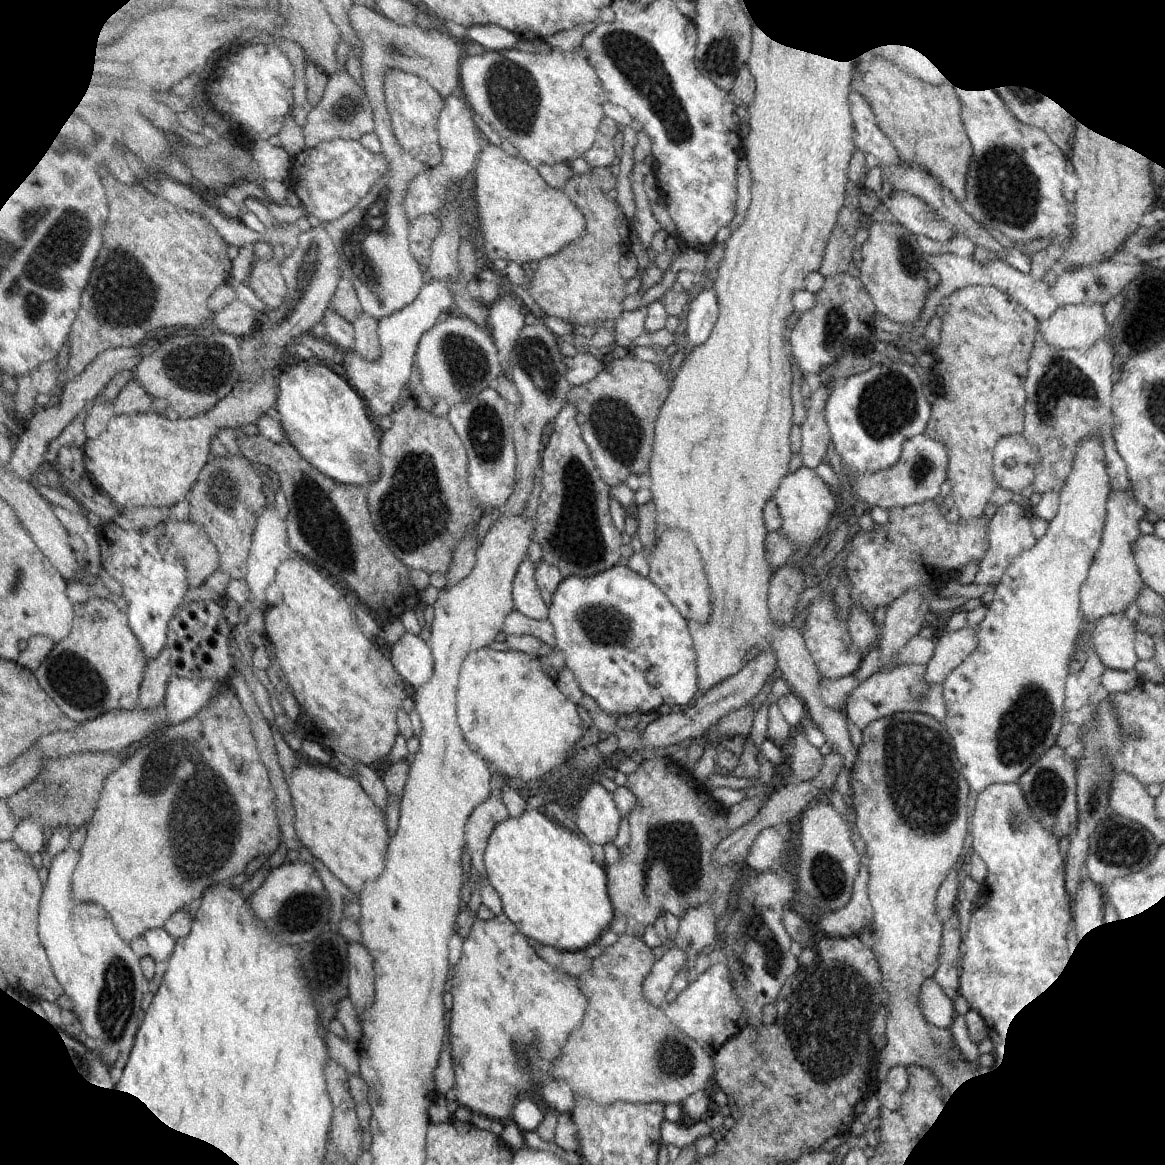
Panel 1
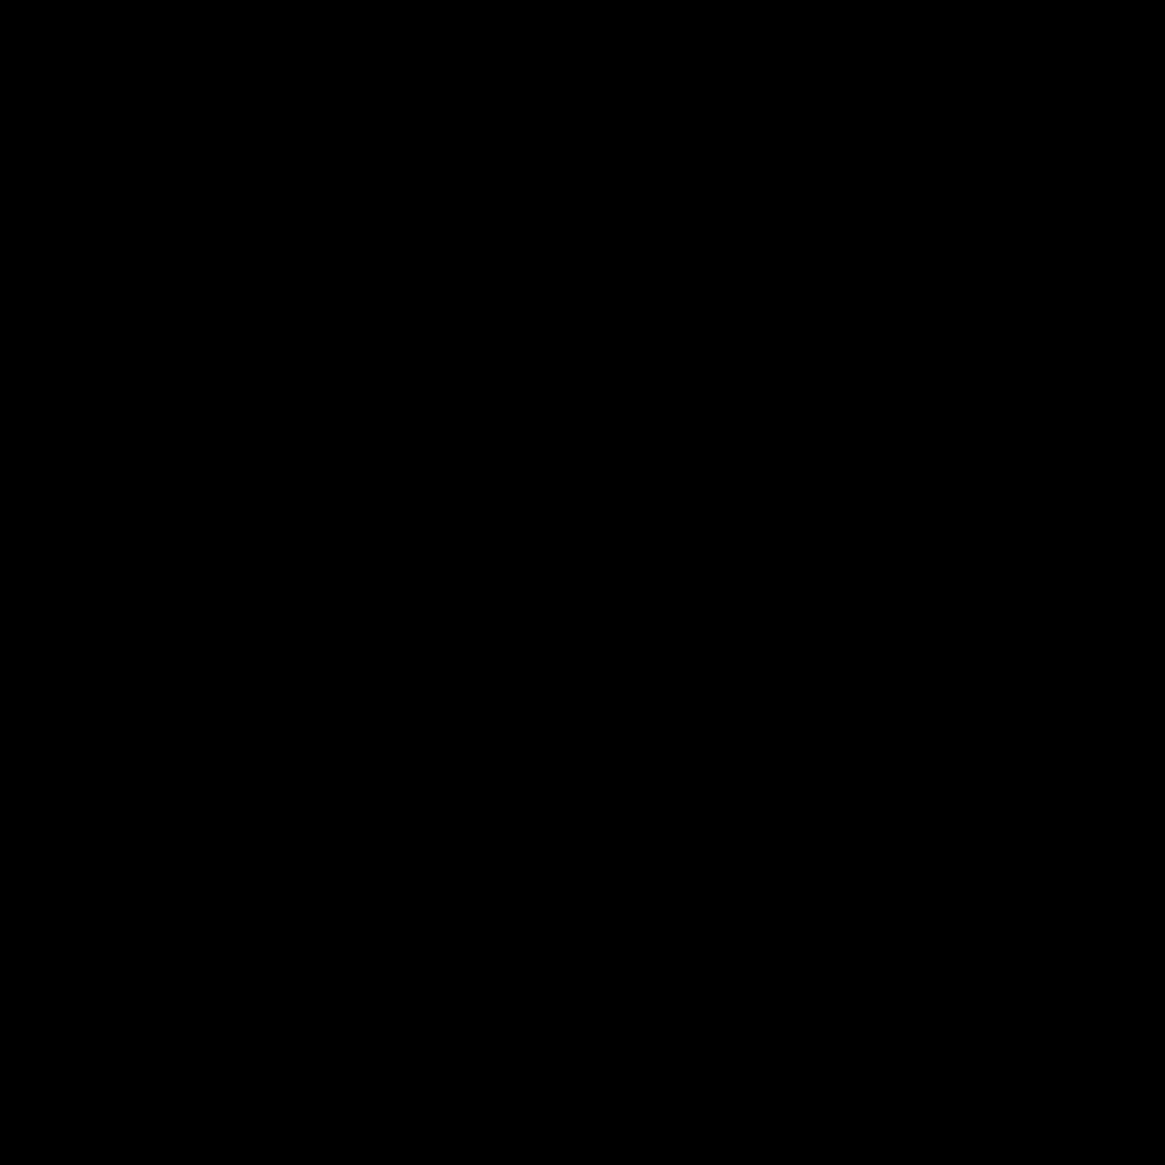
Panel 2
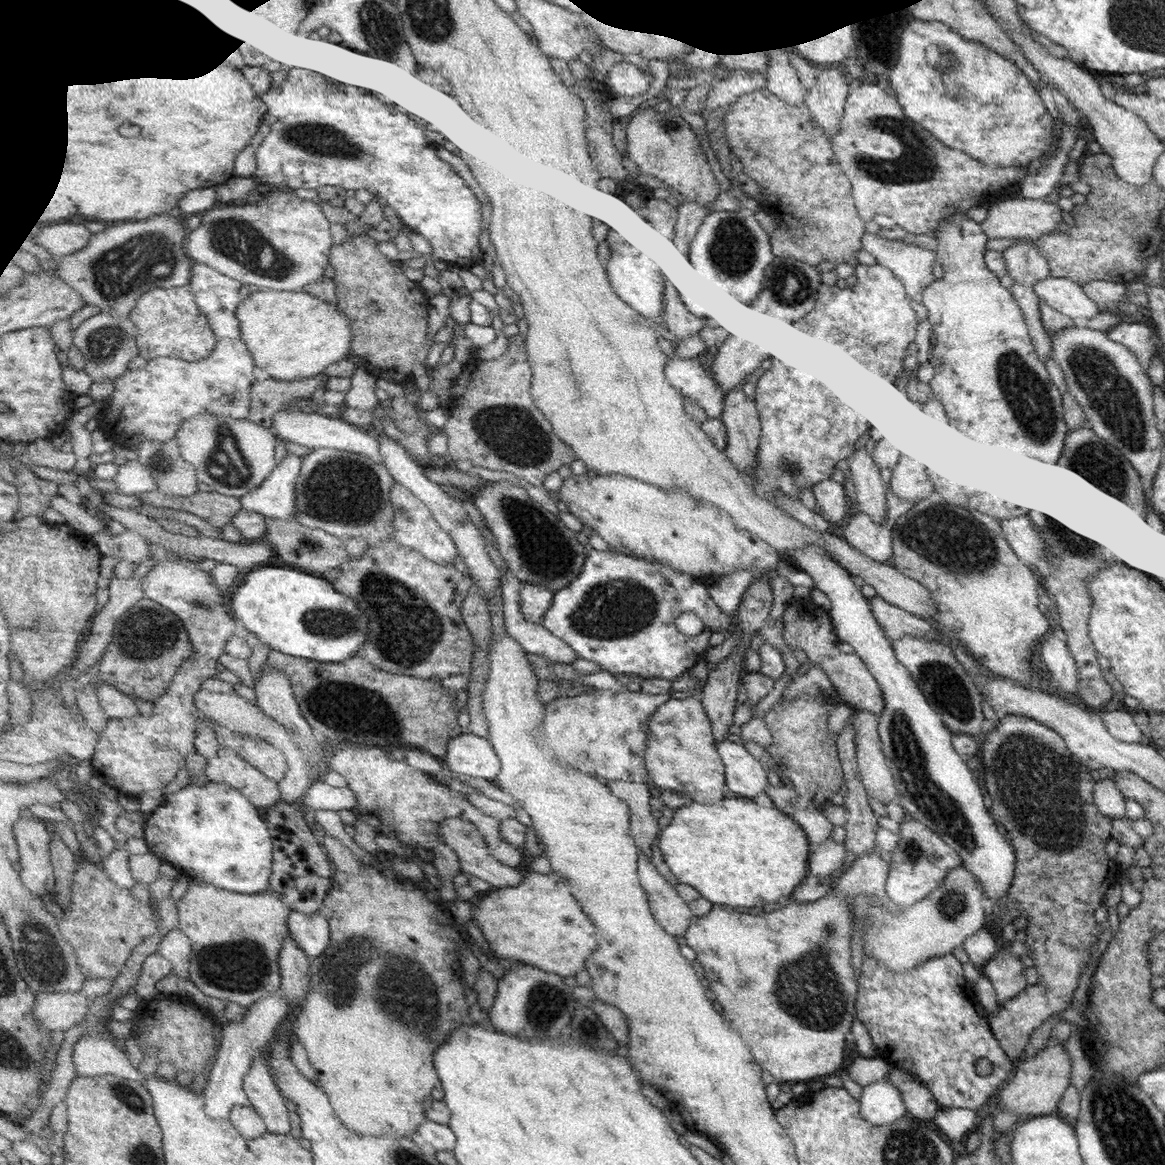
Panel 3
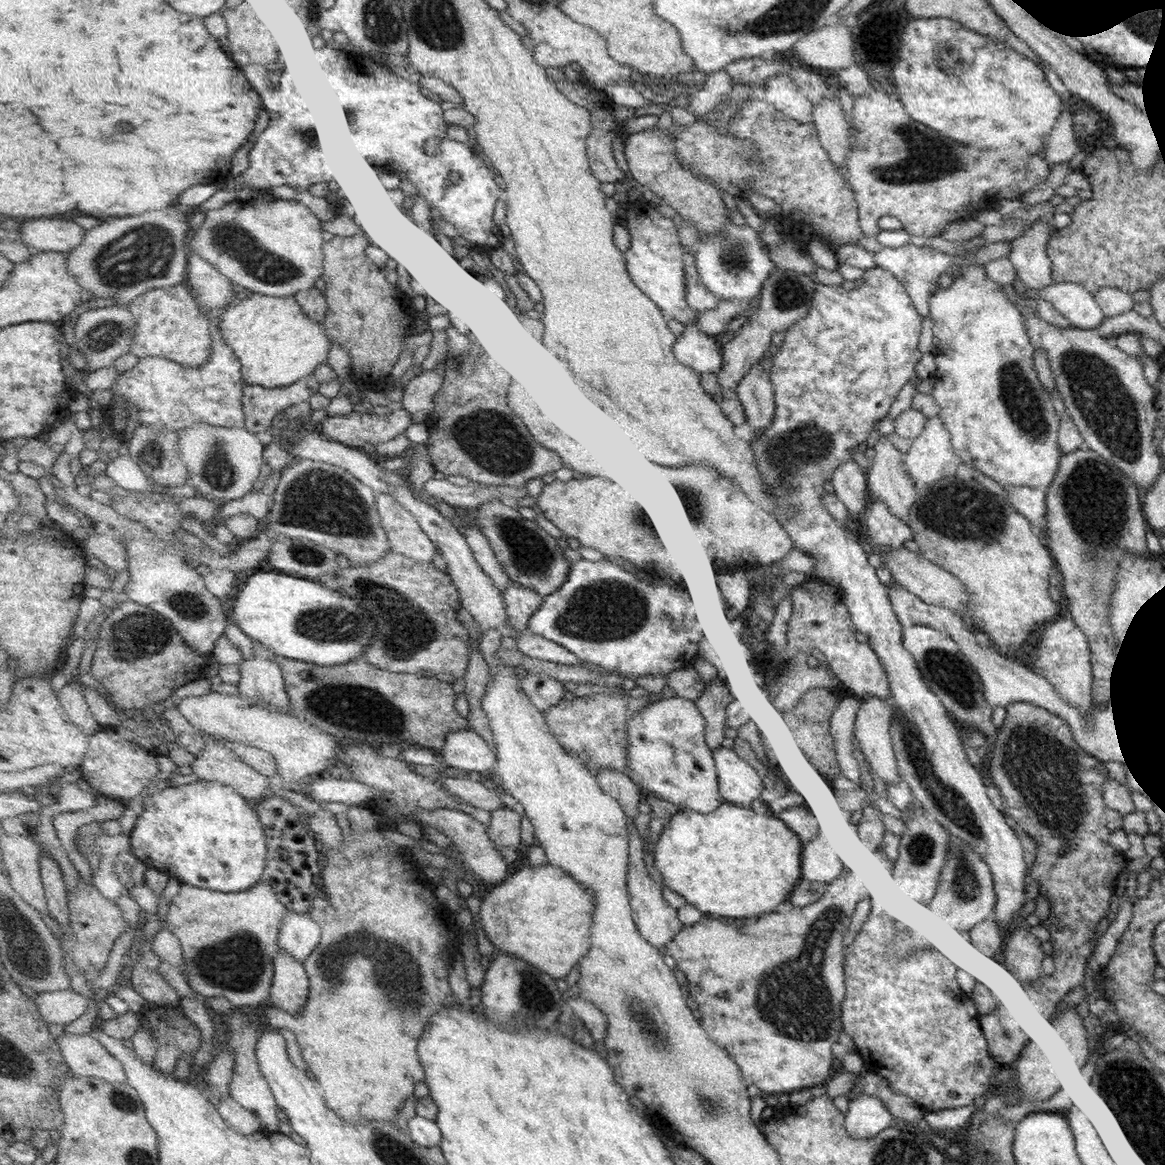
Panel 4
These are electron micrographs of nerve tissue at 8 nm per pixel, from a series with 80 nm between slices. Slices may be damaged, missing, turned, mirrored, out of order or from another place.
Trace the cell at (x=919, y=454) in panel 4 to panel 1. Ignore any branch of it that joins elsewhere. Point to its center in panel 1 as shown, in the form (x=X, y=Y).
(x=952, y=649)

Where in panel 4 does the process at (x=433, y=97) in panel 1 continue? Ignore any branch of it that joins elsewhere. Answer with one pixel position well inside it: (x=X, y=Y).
(x=170, y=325)

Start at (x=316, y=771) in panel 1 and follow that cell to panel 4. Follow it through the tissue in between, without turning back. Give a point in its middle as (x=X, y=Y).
(x=542, y=914)

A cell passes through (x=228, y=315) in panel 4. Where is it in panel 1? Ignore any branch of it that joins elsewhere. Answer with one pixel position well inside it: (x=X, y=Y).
(x=522, y=220)

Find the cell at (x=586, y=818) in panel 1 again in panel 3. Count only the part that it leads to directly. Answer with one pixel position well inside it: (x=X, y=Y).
(x=740, y=855)

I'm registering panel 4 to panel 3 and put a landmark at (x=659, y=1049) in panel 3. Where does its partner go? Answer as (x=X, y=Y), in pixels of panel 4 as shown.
(x=643, y=1059)

